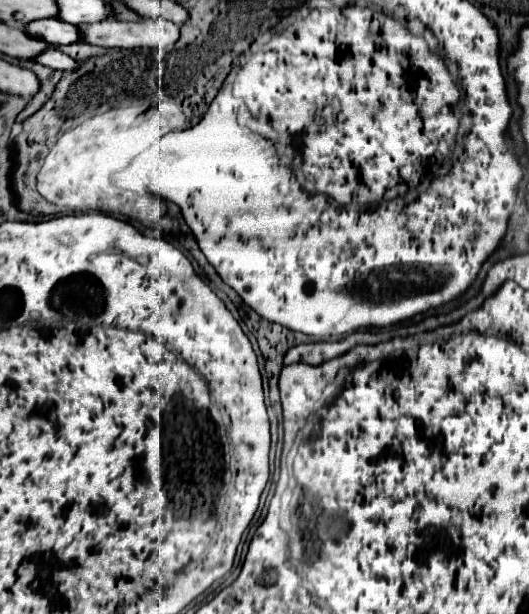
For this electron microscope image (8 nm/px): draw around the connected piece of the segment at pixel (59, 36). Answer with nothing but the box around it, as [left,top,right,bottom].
[25,18,79,46]

